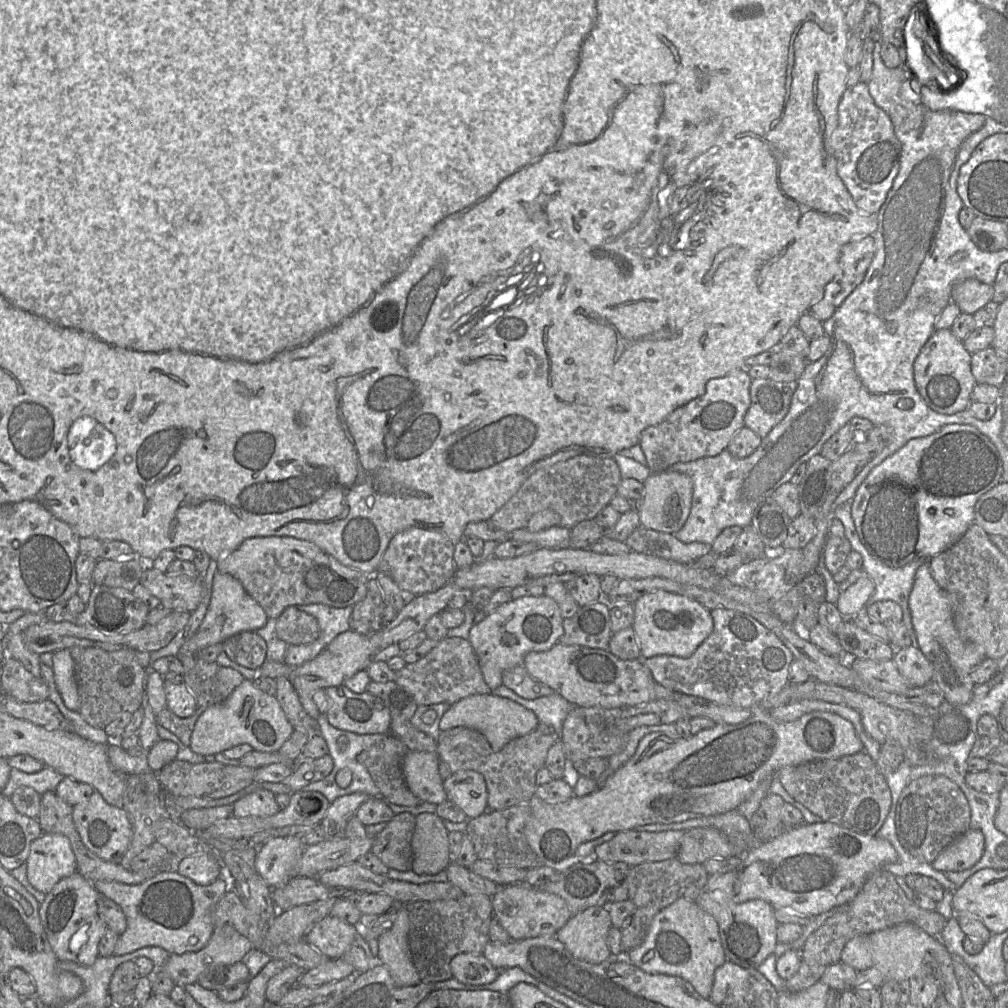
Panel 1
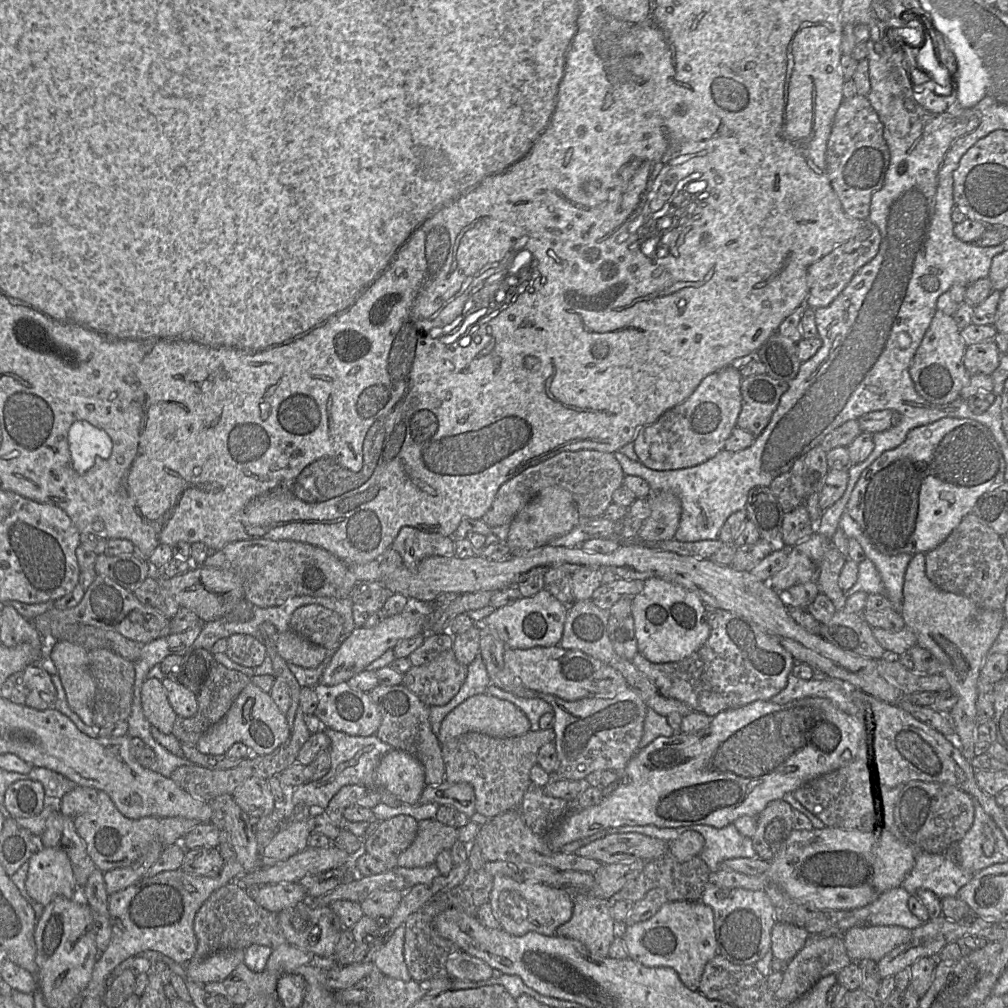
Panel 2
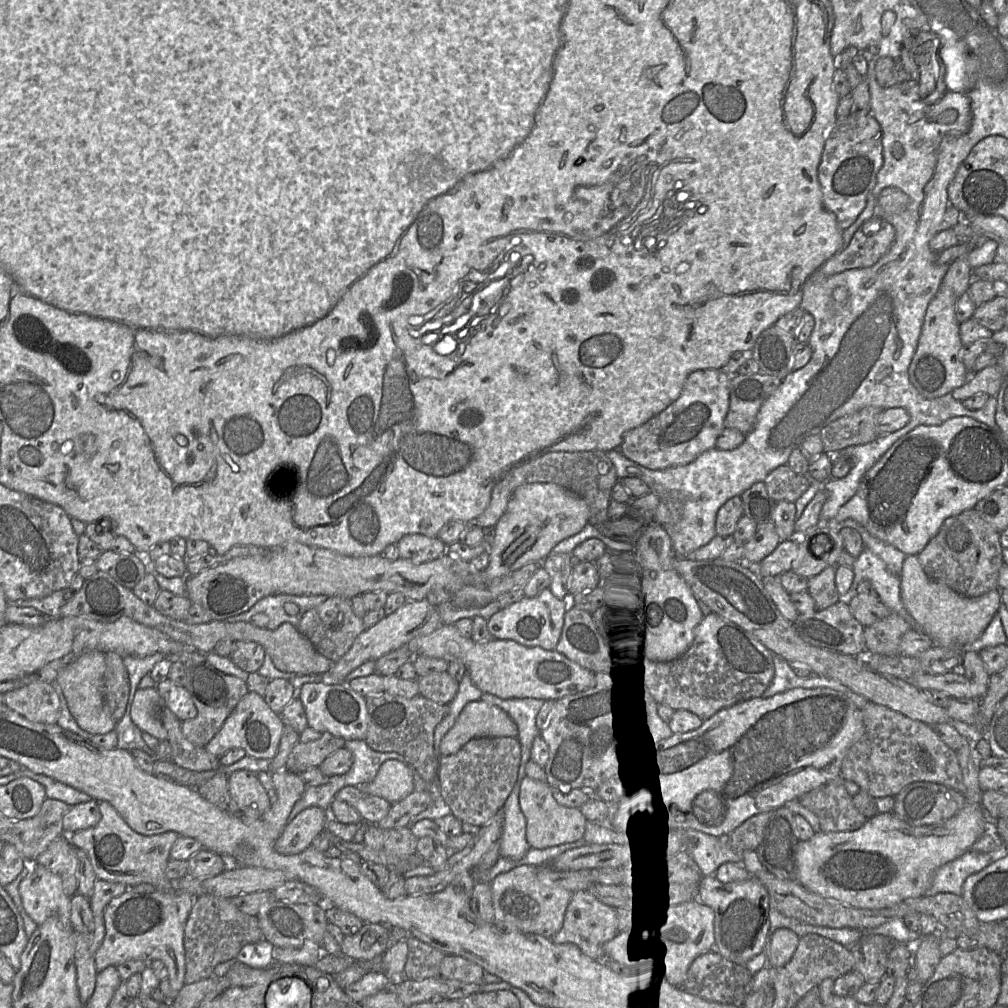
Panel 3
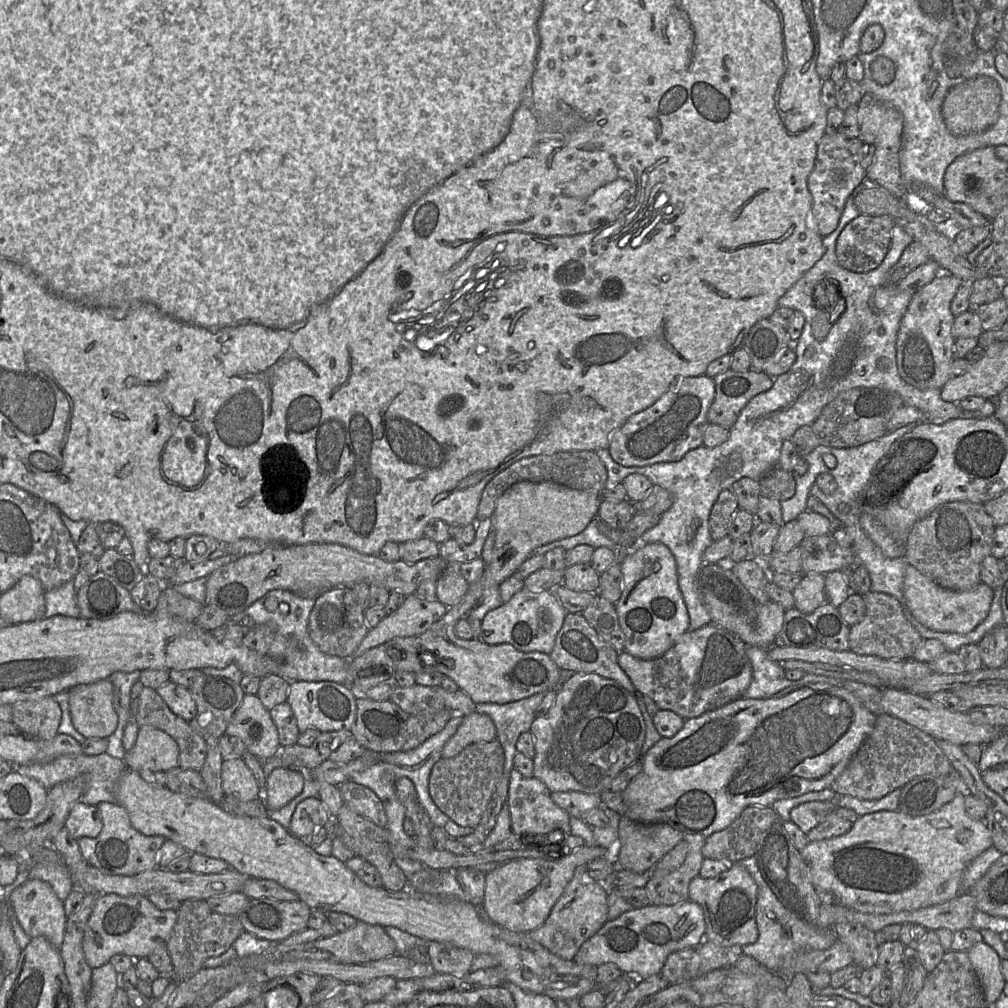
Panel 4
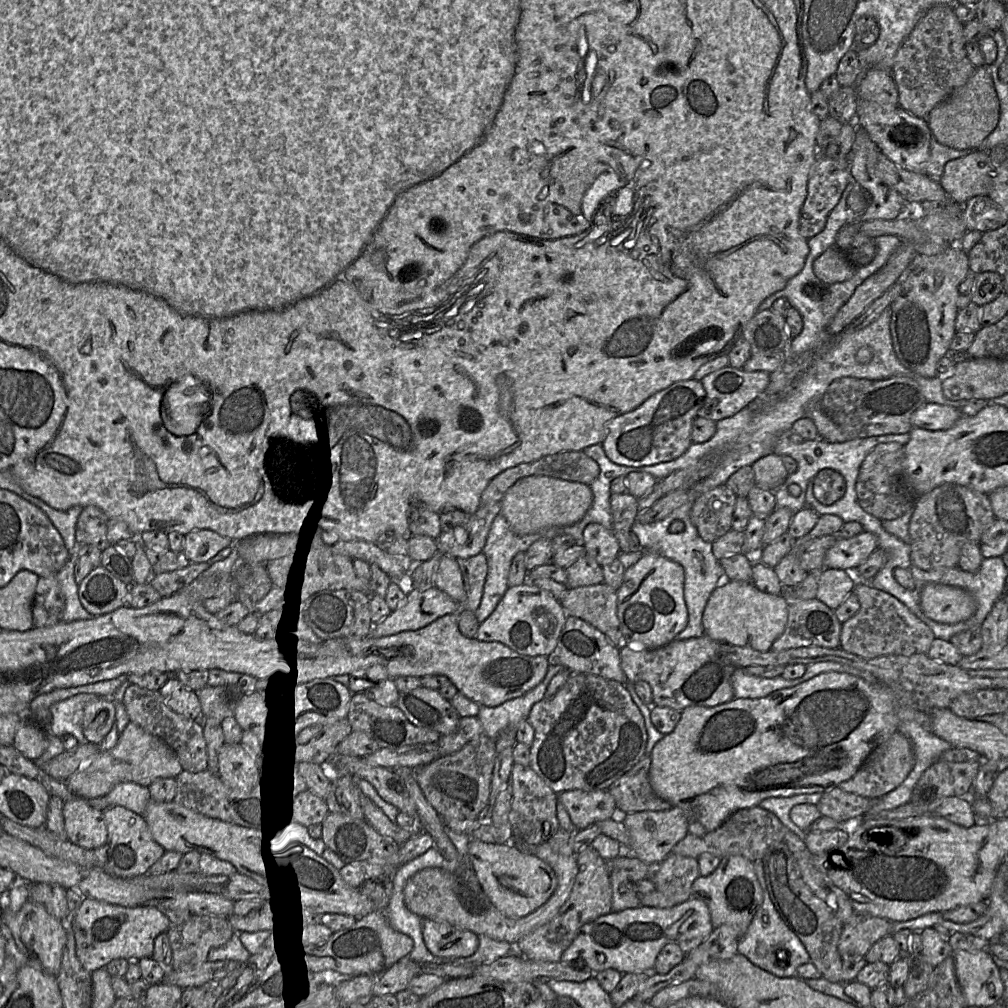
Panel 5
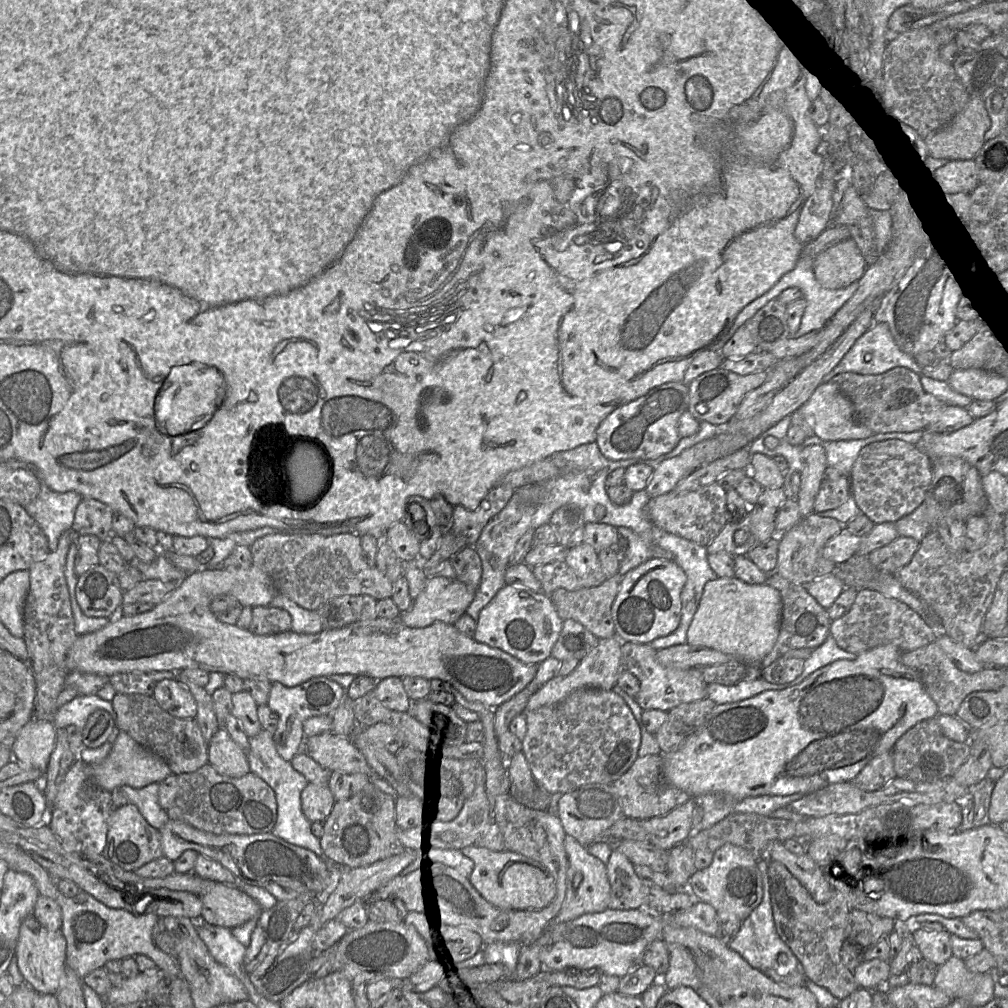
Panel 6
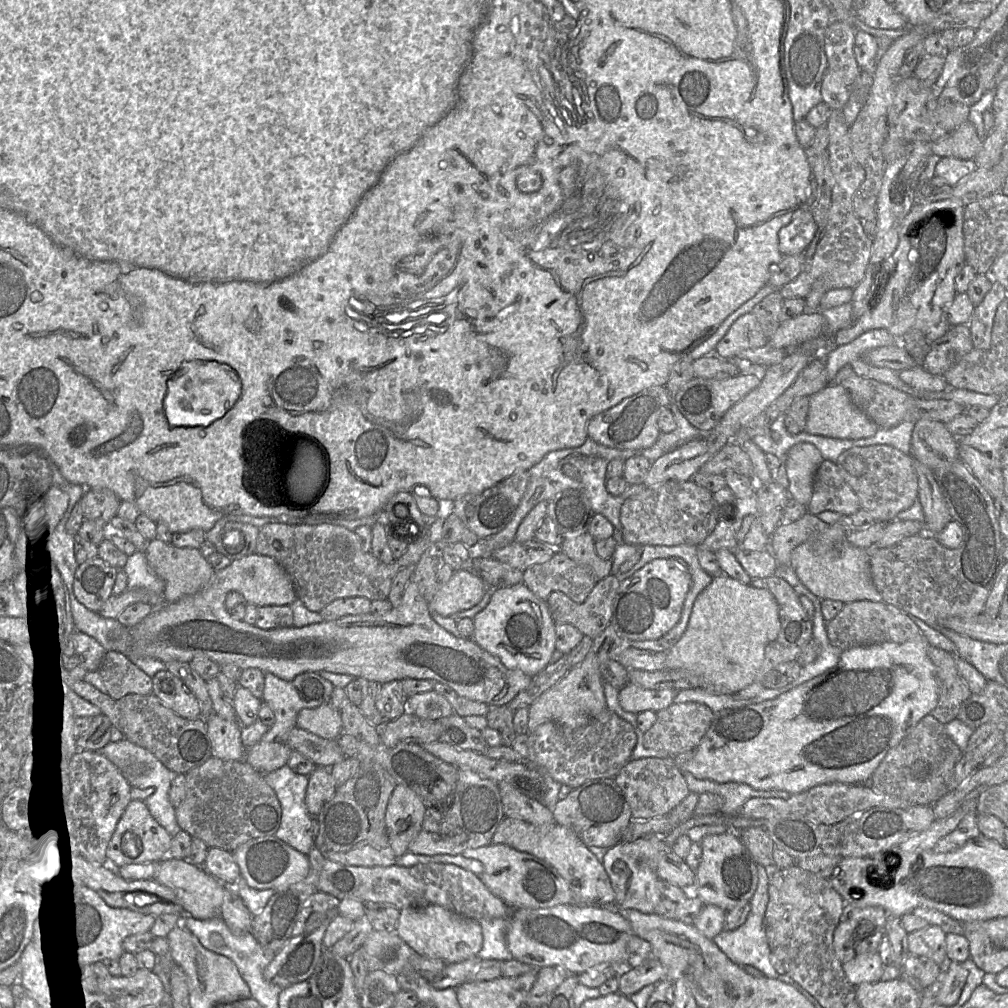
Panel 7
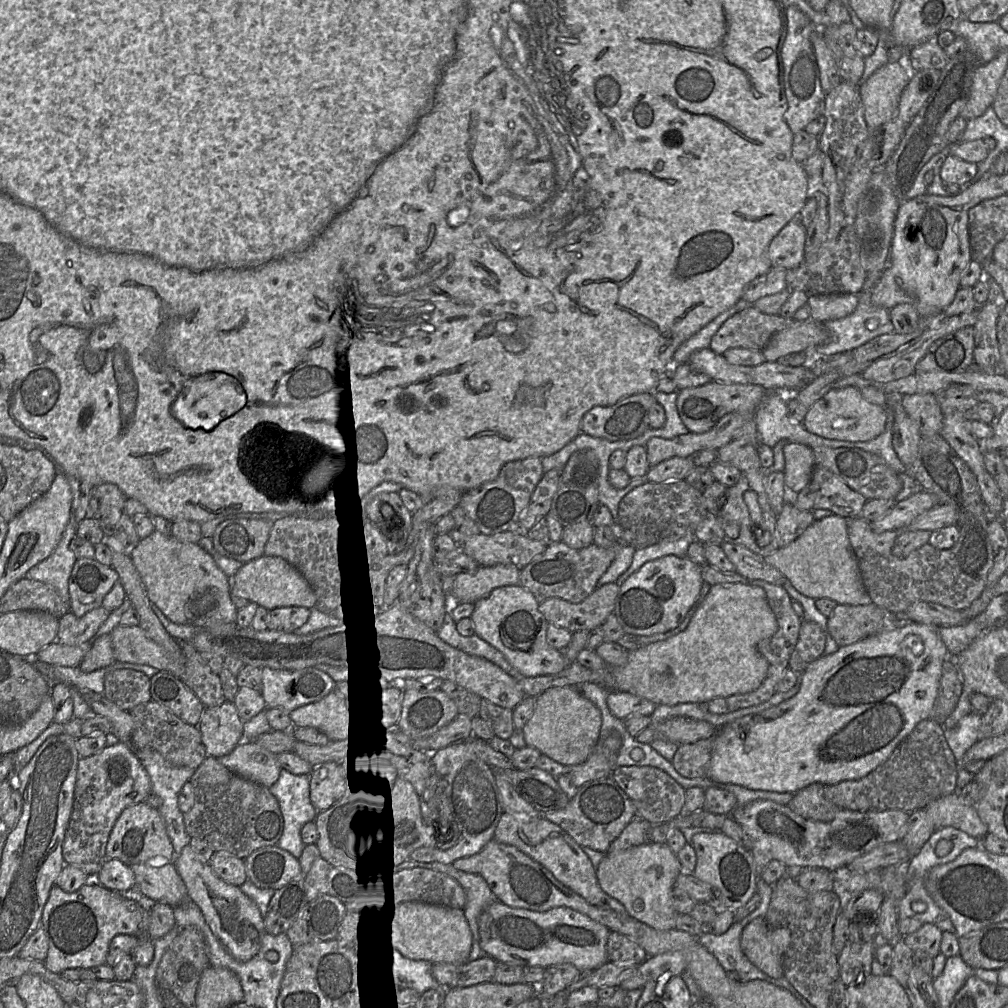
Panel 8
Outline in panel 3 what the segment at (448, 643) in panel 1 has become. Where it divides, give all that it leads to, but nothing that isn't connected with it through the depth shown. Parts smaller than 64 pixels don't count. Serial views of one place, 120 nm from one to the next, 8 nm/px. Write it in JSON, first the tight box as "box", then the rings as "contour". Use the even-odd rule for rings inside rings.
{"box":[418,671,459,704],"contour":[[[447,671],[418,676],[419,694],[439,704],[449,704],[456,696],[459,682]]]}

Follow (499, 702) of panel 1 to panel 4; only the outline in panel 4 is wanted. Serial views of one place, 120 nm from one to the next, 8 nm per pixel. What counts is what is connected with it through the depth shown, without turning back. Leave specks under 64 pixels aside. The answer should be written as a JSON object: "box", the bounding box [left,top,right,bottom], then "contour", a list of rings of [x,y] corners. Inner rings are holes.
{"box":[442,711,496,758],"contour":[[[474,711],[463,718],[454,735],[444,745],[442,757],[451,758],[472,743],[496,739],[495,724],[488,715]]]}

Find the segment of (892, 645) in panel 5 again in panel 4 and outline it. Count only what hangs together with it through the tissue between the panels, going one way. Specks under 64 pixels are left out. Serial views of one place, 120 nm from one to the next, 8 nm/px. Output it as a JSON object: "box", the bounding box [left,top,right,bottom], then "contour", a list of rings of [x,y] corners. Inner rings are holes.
{"box":[850,591,923,659],"contour":[[[869,591],[863,594],[866,612],[860,622],[850,627],[850,650],[860,655],[878,656],[885,659],[912,658],[923,642],[923,637],[906,618],[902,605],[893,596]]]}

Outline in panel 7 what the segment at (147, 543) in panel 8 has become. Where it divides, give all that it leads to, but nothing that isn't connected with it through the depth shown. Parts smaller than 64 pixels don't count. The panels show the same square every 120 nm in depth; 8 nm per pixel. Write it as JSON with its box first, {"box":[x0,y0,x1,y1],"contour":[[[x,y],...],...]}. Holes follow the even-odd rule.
{"box":[144,538,215,603],"contour":[[[157,538],[151,540],[144,552],[151,569],[164,581],[164,602],[172,603],[199,591],[215,573],[213,567],[197,548],[179,548]]]}

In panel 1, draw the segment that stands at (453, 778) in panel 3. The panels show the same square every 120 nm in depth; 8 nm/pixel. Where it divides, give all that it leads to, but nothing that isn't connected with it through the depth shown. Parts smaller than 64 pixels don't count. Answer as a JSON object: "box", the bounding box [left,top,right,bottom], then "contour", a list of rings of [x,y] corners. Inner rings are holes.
{"box":[437,726,557,810],"contour":[[[457,726],[440,732],[437,754],[451,773],[474,770],[483,775],[488,793],[487,807],[491,810],[503,810],[529,803],[537,788],[536,774],[544,767],[548,750],[557,740],[556,733],[546,735],[534,730],[511,740],[500,751],[495,752],[482,733],[473,728]]]}

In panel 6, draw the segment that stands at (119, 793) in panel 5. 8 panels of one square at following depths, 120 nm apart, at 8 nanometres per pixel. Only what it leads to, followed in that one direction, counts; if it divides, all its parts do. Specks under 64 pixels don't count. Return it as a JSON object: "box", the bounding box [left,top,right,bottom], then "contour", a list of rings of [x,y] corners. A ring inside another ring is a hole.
{"box":[120,783,170,830],"contour":[[[150,783],[141,788],[122,786],[120,790],[152,827],[160,830],[170,819],[158,801],[159,783]]]}

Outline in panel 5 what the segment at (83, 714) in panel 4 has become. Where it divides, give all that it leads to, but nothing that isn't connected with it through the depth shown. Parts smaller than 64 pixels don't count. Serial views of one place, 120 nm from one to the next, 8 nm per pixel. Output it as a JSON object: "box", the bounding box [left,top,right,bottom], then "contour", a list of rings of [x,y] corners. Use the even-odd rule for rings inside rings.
{"box":[82,698,115,744],"contour":[[[101,698],[84,708],[82,732],[87,742],[100,744],[115,722],[115,705]]]}

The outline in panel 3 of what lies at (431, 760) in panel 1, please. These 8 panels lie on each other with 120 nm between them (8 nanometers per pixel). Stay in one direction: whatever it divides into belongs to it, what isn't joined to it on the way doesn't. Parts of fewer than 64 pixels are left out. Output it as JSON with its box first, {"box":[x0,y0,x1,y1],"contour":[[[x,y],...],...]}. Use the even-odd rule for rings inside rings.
{"box":[356,759,414,804],"contour":[[[395,759],[386,760],[371,782],[356,786],[393,804],[414,791],[414,770],[404,762]]]}

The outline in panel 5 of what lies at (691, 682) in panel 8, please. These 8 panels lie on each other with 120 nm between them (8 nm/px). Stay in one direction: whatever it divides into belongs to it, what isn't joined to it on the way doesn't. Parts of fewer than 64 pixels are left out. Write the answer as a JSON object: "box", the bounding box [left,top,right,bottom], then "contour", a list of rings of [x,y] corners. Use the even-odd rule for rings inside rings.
{"box":[702,580,788,651],"contour":[[[724,580],[711,593],[702,616],[704,634],[721,644],[769,651],[784,632],[788,619],[783,595],[761,592],[752,583]]]}

